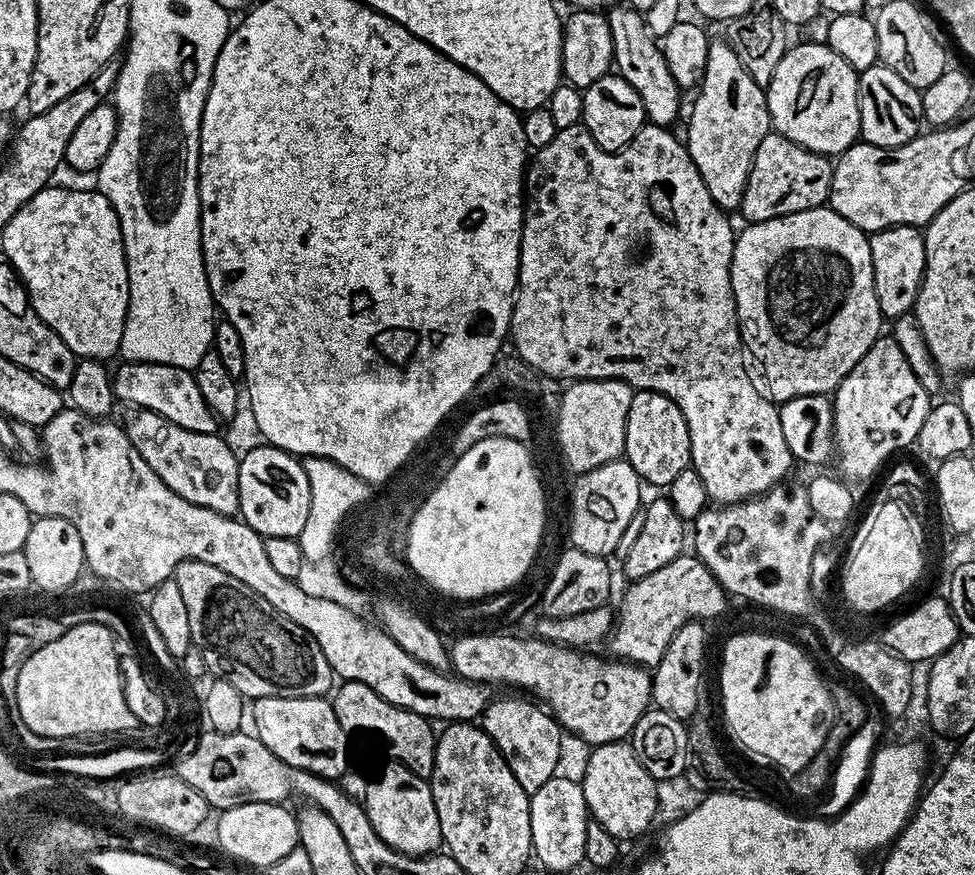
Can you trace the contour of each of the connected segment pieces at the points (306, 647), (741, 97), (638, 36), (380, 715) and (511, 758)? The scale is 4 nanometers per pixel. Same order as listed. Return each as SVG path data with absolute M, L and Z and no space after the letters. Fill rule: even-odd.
M183 560L176 567L174 579L178 582L178 590L182 590L182 598L186 602L193 645L202 652L207 671L213 677L230 682L234 690L252 700L267 696L324 696L327 688L333 687L332 667L330 662L326 662L326 654L318 650L318 642L314 642L314 638L310 638L310 634L306 634L302 626L290 622L290 618L274 610L274 606L270 606L266 598L254 594L250 586L238 582L238 578L230 578L230 574L218 570L218 566L210 566L210 562L197 560Z
M713 39L708 45L708 57L706 58L706 70L704 79L698 85L700 97L692 104L692 113L688 116L688 140L686 147L706 190L710 190L710 198L719 208L725 210L739 209L742 202L742 194L746 190L746 182L750 174L750 166L754 162L754 154L762 138L772 128L772 119L768 113L768 97L765 89L738 62L738 54L728 45L727 39Z
M621 6L607 9L610 38L614 42L615 71L634 90L638 90L638 98L642 98L644 114L649 124L657 124L659 128L668 128L680 116L680 96L682 90L678 82L674 82L674 74L670 74L670 66L666 66L664 49L658 43L657 37L648 29L644 13L637 8Z
M343 681L331 697L332 709L342 726L342 730L353 741L361 740L380 752L385 752L389 761L405 764L410 771L425 778L431 777L436 757L437 733L428 717L419 716L405 708L386 702L370 687L360 681Z
M512 695L516 696L504 696L501 700L489 699L478 723L510 766L514 778L518 778L518 786L522 786L524 792L531 794L546 786L546 782L550 782L550 778L557 775L562 729L551 711L545 710L539 703L523 695Z

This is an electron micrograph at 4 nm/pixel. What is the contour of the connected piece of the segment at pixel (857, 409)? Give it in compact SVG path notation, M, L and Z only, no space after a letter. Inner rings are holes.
M888 334L881 335L880 339L875 340L868 353L854 366L854 370L850 370L846 378L842 378L831 401L834 417L834 448L838 456L840 452L839 475L849 481L864 480L867 476L874 475L879 470L880 463L891 452L896 452L907 444L915 445L918 430L922 430L922 422L926 422L926 414L933 405L930 394L924 389L922 382L914 378L914 370L910 370L910 365L907 364L898 342L894 342Z

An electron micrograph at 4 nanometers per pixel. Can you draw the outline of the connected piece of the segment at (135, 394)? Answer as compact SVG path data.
M124 362L114 372L114 396L117 401L125 400L136 404L137 409L162 414L170 422L195 432L216 432L218 421L212 408L206 406L202 390L198 390L195 375L187 368L175 368L169 364L150 364L147 362Z

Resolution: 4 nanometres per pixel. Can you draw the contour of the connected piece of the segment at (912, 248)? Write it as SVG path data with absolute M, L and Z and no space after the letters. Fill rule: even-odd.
M894 226L881 232L871 233L868 236L868 245L870 246L872 265L874 266L874 294L878 298L881 317L885 321L891 322L899 316L909 315L915 309L918 290L926 266L923 231L920 228L911 228L910 226Z

